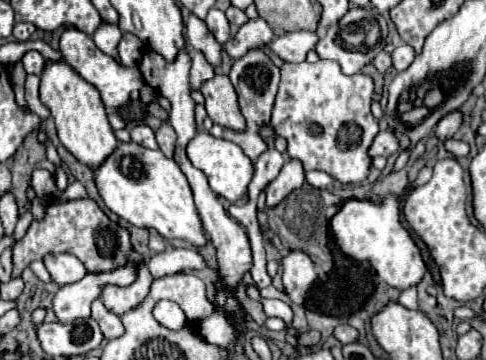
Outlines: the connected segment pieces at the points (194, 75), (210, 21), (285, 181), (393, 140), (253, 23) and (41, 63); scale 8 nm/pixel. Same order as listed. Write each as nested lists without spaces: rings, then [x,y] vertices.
[[[191,50],[189,56],[191,56],[191,88],[199,90],[203,82],[207,82],[215,76],[215,72],[213,72],[211,64],[207,64],[207,60],[203,60],[201,52]]]
[[[211,8],[207,18],[205,18],[205,24],[211,30],[211,34],[217,38],[219,44],[225,44],[231,38],[229,36],[229,22],[227,22],[227,18],[225,18],[225,14],[221,10]]]
[[[287,160],[279,176],[267,188],[267,208],[275,208],[289,192],[301,188],[305,182],[303,164],[299,160]]]
[[[381,130],[375,136],[375,144],[371,144],[371,156],[391,156],[399,152],[399,140],[393,132]]]
[[[263,18],[249,20],[247,24],[243,24],[243,26],[239,28],[239,32],[235,34],[235,38],[225,44],[225,52],[227,52],[231,58],[241,58],[241,56],[245,56],[251,48],[267,46],[273,38],[275,38],[275,34],[273,34],[271,26],[269,26]]]
[[[27,52],[21,62],[23,62],[27,74],[37,74],[37,76],[41,76],[41,72],[43,72],[47,60],[45,60],[39,52]]]

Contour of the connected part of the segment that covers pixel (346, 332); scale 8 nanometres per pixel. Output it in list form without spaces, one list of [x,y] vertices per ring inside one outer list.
[[[337,326],[333,336],[341,342],[341,344],[351,344],[351,342],[357,342],[357,330],[351,328],[351,326]]]

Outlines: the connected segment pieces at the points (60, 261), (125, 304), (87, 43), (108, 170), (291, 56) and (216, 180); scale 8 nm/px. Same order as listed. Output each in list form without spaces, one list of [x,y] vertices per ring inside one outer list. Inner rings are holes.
[[[51,254],[51,256],[45,256],[43,262],[45,262],[51,278],[53,278],[59,286],[73,284],[73,282],[81,280],[81,278],[87,274],[83,262],[77,260],[77,258],[71,256],[71,254]]]
[[[143,262],[137,264],[137,280],[133,284],[129,284],[127,288],[121,286],[103,286],[101,288],[101,300],[103,304],[115,312],[115,314],[123,314],[131,308],[135,308],[135,304],[141,304],[149,292],[149,286],[153,282],[153,276],[149,274],[147,266]]]
[[[65,28],[63,36],[61,36],[61,54],[65,56],[67,64],[83,78],[87,80],[91,86],[97,88],[99,96],[101,96],[101,102],[105,108],[109,110],[117,110],[125,104],[131,102],[131,94],[133,90],[141,88],[143,86],[143,76],[139,76],[139,70],[137,68],[125,68],[121,64],[117,64],[111,56],[103,54],[91,40],[91,36],[79,32],[77,28]]]
[[[119,142],[117,150],[99,168],[93,170],[93,176],[107,208],[133,226],[153,228],[163,238],[181,238],[195,248],[201,248],[209,242],[187,178],[175,160],[165,158],[163,152],[147,150],[135,142]]]
[[[289,32],[277,36],[267,48],[283,62],[303,62],[305,54],[315,48],[317,34],[315,32]]]
[[[197,132],[195,140],[191,140],[187,146],[187,156],[189,156],[191,164],[207,176],[207,182],[217,196],[223,196],[229,202],[237,202],[247,194],[247,186],[253,178],[255,168],[253,168],[253,162],[245,156],[245,152],[237,144],[219,140],[215,136],[211,136],[209,132]]]

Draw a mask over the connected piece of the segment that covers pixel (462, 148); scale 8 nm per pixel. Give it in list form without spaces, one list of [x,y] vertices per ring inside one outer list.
[[[449,139],[449,142],[444,142],[445,148],[449,154],[453,154],[455,158],[461,158],[461,156],[467,156],[469,154],[469,146],[465,142],[459,142],[459,140]]]

